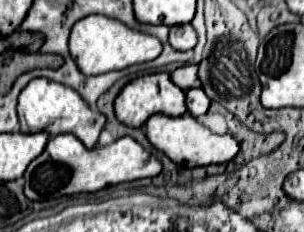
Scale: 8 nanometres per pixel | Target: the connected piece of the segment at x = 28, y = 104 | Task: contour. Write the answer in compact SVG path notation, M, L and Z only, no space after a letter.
M35 78L21 90L17 114L19 114L19 126L23 134L47 132L49 136L55 136L55 134L69 132L77 136L87 148L93 148L97 144L99 132L105 126L105 116L101 112L93 112L83 102L83 98L77 92L73 92L73 88L45 78Z

